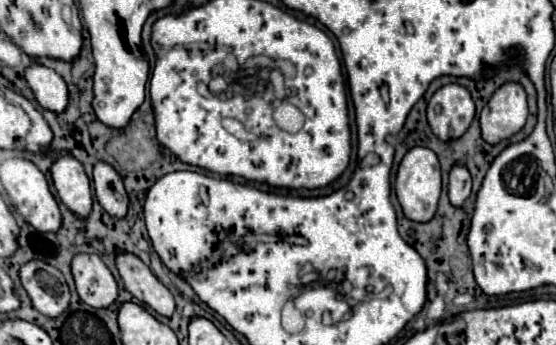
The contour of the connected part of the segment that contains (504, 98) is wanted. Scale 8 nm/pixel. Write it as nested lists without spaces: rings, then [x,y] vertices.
[[[504,84],[496,90],[492,100],[482,108],[480,130],[482,140],[488,144],[500,144],[524,128],[528,118],[526,92],[520,84]]]

